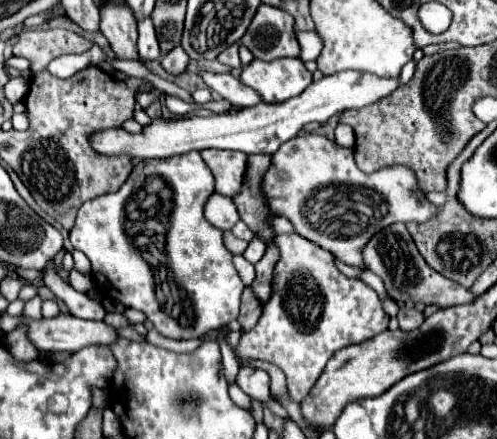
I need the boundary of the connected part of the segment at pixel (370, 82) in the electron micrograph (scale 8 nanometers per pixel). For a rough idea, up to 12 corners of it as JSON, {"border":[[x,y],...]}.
{"border":[[341,71],[285,103],[97,131],[103,155],[209,147],[273,155],[305,123],[389,97],[399,77]]}

